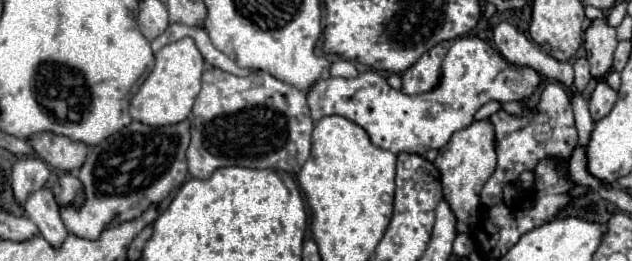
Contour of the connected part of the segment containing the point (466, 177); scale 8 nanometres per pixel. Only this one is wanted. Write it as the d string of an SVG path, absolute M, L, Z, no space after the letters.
M474 121L466 129L456 131L452 135L452 139L438 151L434 165L440 171L444 199L456 217L458 233L470 233L472 227L478 223L478 217L482 211L480 191L496 169L494 147L496 147L494 145L494 127L490 127L490 121Z

